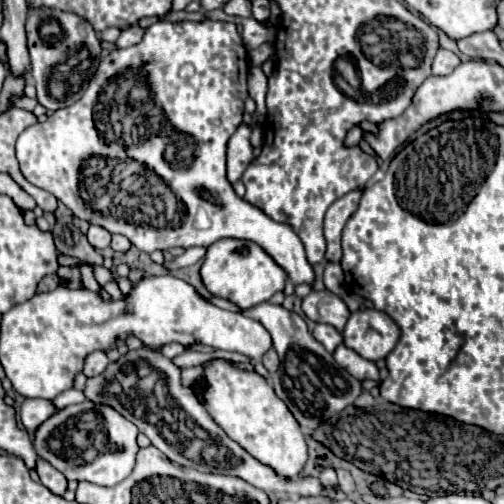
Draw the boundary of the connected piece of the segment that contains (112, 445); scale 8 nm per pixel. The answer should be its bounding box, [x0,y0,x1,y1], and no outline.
[34,400,138,486]

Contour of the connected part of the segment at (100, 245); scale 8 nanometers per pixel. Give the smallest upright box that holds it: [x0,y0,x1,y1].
[88,226,110,250]

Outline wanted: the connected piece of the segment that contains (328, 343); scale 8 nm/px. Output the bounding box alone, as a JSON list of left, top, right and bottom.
[312,324,342,352]

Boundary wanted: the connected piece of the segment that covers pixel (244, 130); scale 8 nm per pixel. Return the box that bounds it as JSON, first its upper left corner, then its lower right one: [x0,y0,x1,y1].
[228,124,252,184]

